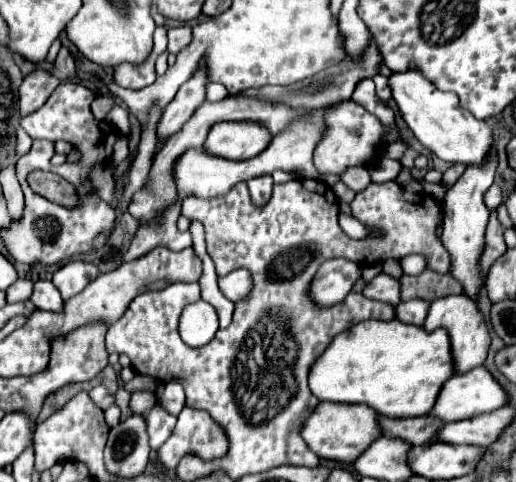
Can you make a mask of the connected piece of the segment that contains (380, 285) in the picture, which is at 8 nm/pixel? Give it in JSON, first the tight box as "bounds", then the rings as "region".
{"bounds":[363,273,401,305],"region":[[[379,273],[371,283],[365,285],[363,295],[369,299],[389,303],[389,305],[397,305],[401,301],[401,285],[395,277],[387,273]]]}

